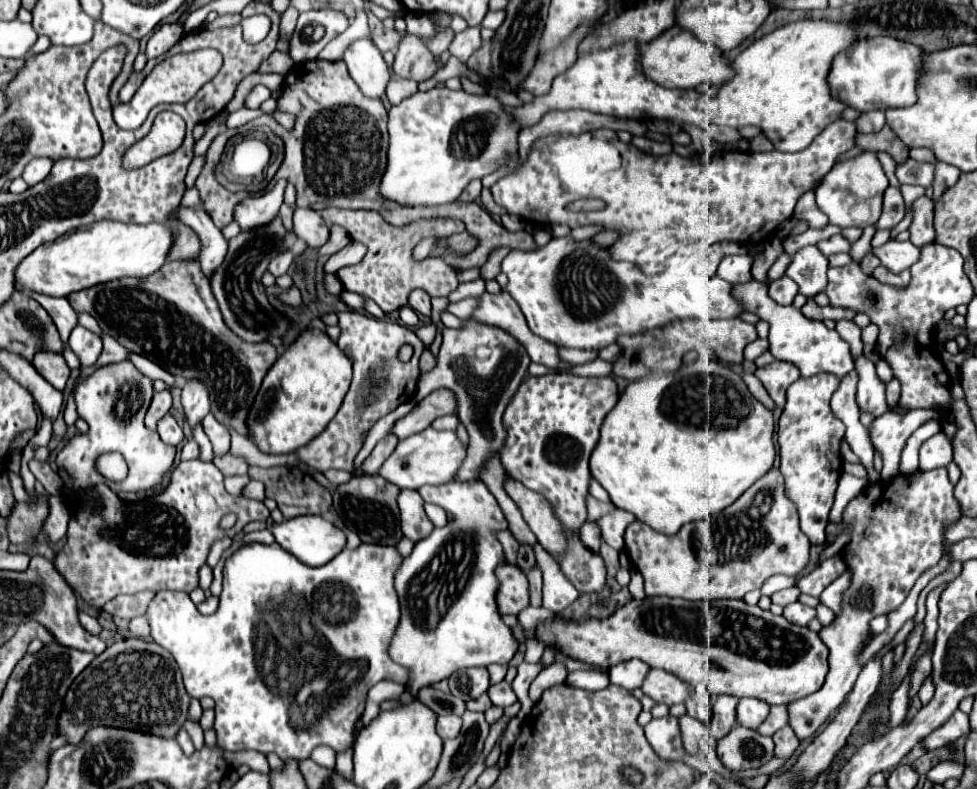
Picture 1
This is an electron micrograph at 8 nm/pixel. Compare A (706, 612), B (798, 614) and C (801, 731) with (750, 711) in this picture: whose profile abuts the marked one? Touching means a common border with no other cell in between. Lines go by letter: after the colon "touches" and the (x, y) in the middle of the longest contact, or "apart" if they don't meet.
A: touches (756, 698)
B: apart
C: apart

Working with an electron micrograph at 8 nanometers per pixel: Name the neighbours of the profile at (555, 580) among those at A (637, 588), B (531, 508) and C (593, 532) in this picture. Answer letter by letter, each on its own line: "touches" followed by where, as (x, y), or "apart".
A: apart
B: touches (545, 549)
C: apart

